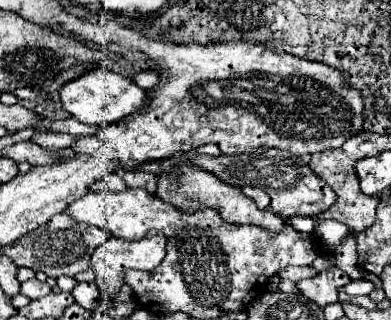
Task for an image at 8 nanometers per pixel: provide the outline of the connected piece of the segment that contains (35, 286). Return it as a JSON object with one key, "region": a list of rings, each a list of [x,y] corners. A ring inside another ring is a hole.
{"region":[[[33,278],[33,280],[29,280],[29,282],[23,282],[23,284],[21,284],[21,292],[23,292],[27,298],[37,300],[37,298],[47,296],[47,294],[51,292],[51,288],[49,288],[49,284],[47,284],[47,282],[39,282],[37,278]]]}

